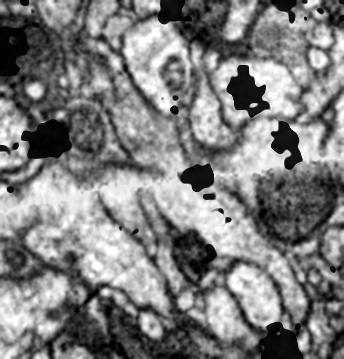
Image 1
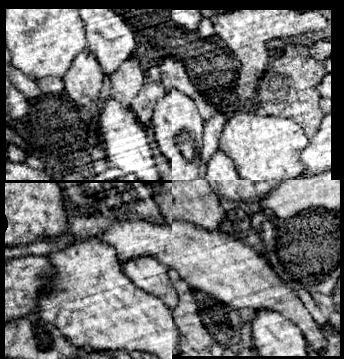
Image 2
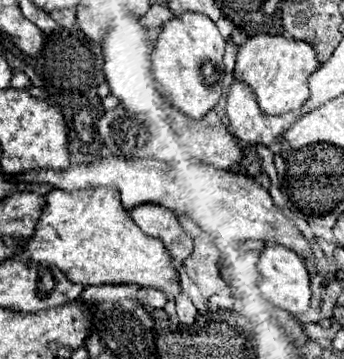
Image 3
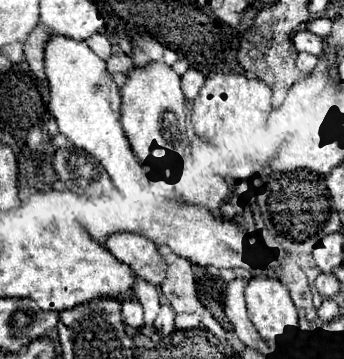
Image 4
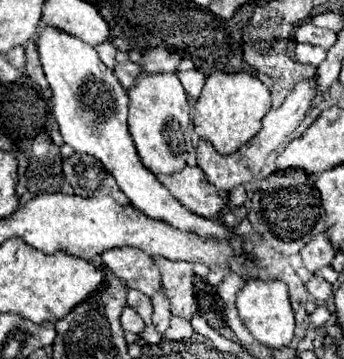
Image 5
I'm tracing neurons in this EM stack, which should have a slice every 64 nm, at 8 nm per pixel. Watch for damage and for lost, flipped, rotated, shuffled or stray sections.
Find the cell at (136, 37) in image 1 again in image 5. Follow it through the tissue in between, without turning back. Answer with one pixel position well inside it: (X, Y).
(158, 104)

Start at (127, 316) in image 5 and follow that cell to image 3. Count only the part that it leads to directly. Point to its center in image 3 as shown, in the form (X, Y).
(149, 296)

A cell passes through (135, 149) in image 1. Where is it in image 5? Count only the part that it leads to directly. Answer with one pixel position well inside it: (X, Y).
(191, 188)

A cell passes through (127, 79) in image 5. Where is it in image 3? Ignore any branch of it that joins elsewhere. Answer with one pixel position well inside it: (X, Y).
(159, 15)

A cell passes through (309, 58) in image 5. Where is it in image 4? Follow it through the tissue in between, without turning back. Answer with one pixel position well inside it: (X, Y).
(307, 62)

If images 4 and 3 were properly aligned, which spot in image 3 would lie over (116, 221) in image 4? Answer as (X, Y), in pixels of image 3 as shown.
(144, 202)

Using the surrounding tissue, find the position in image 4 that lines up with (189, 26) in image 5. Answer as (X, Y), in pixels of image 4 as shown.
(189, 27)

